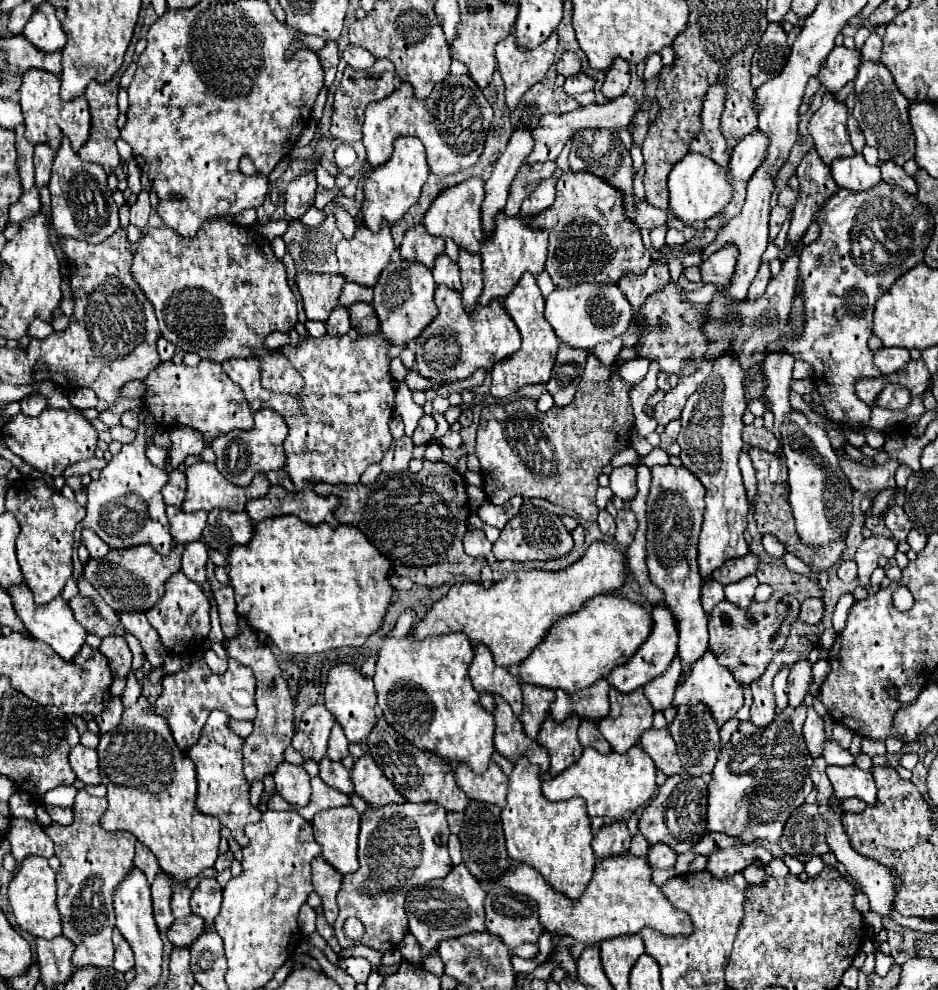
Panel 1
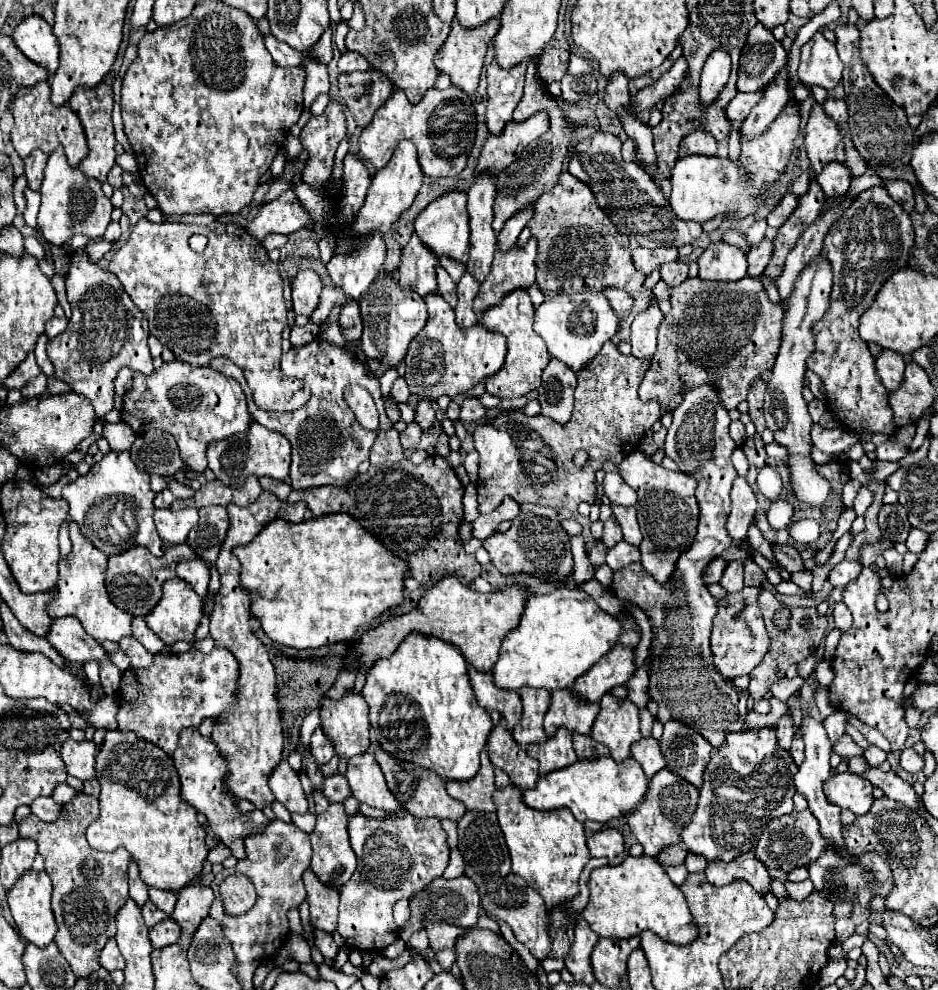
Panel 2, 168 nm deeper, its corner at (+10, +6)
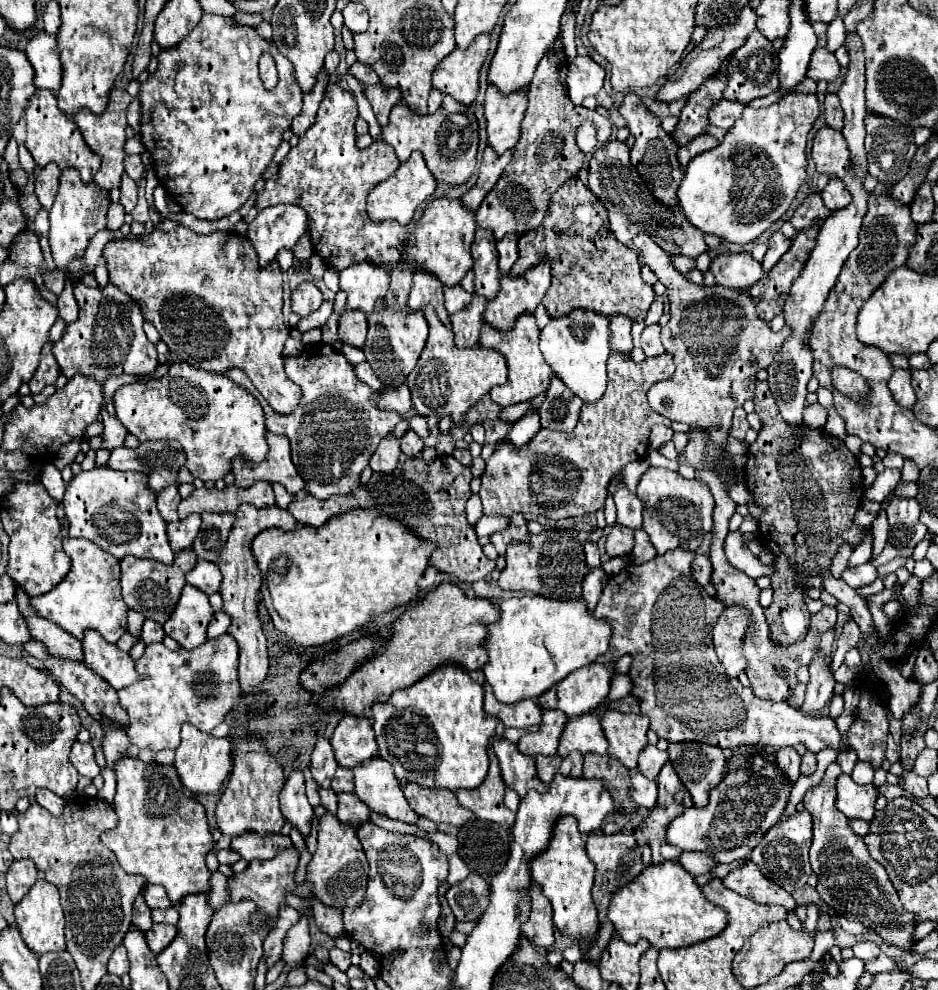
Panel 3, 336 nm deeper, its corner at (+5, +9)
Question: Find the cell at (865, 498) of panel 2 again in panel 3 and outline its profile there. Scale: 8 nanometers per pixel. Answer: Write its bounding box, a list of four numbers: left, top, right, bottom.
[864,468,900,502]

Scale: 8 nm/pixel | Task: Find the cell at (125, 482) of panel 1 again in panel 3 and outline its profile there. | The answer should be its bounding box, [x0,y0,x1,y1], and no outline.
[62,468,174,564]

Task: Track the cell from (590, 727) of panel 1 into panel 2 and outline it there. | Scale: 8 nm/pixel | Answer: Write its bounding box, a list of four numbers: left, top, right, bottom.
[573,733,609,759]

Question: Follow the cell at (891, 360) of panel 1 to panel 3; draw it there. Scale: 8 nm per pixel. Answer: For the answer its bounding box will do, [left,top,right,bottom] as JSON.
[888,368,916,408]

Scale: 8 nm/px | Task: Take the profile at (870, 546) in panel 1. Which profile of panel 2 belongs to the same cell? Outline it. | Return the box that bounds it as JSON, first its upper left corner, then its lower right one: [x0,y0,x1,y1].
[833,605,851,633]

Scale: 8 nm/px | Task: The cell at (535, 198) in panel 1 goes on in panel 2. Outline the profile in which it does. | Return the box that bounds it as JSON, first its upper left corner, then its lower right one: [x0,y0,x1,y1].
[497,207,533,251]

